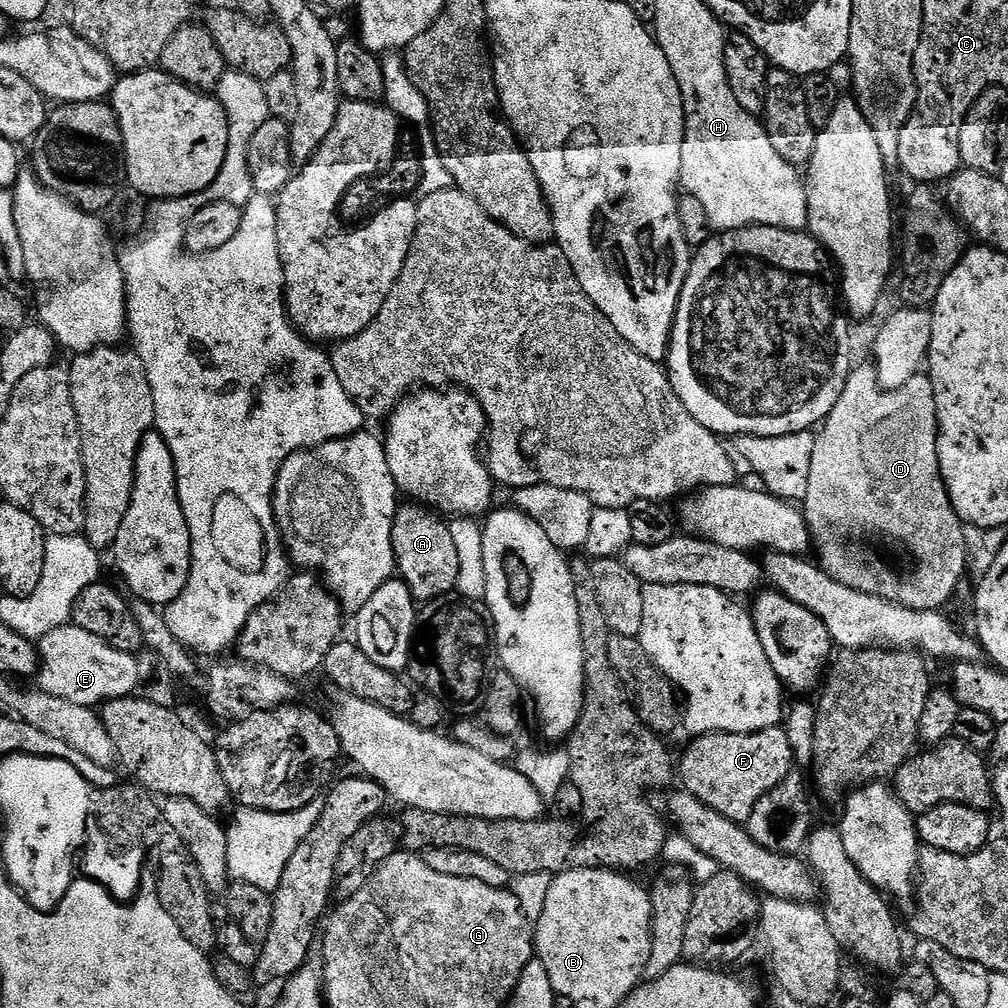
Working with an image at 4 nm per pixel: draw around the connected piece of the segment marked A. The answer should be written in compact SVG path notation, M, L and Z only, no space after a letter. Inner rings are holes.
M403 503L396 511L391 541L394 542L397 573L408 585L414 600L424 604L443 599L455 591L459 557L454 538L450 535L449 523L445 519L431 512L427 505Z

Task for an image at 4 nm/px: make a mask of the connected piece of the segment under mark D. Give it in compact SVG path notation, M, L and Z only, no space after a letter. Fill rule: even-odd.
M856 366L856 367L853 367L853 370L852 370L852 373L850 373L850 375L848 375L848 381L847 381L847 382L846 382L846 386L845 386L845 387L844 387L844 389L843 389L843 390L842 390L842 394L841 394L841 395L840 395L840 397L839 397L839 398L838 398L838 402L837 402L837 403L836 403L836 405L835 405L835 406L834 406L834 410L833 410L833 411L832 411L832 413L830 413L830 415L828 415L828 418L827 418L827 420L825 420L825 421L823 421L823 424L822 424L822 427L821 427L821 428L820 428L820 429L819 429L819 432L818 432L818 435L817 435L817 436L816 436L816 445L815 445L815 446L814 446L814 458L812 458L812 459L811 459L811 460L810 460L810 486L806 486L806 498L805 498L805 499L804 499L804 500L803 500L803 502L802 502L802 511L803 511L803 513L804 513L804 518L805 518L805 520L807 520L807 522L808 522L808 527L809 527L809 529L811 529L811 531L812 531L812 532L813 532L813 533L815 533L815 536L814 536L814 544L815 544L815 547L816 547L816 544L817 544L817 546L818 546L818 547L820 547L820 557L818 557L818 563L819 563L819 566L820 566L820 569L821 569L821 570L823 570L823 572L825 572L825 573L826 573L826 574L830 574L830 578L834 578L834 582L842 582L842 586L850 586L850 590L858 590L858 591L859 591L859 592L865 592L865 593L866 593L866 594L870 594L870 595L871 595L871 596L880 596L880 597L882 597L882 599L883 599L883 600L891 600L891 601L892 601L892 603L894 603L894 604L900 604L900 605L901 605L901 606L902 606L902 607L903 607L903 608L913 608L913 609L914 609L914 610L922 610L922 611L923 611L923 612L935 612L935 611L937 611L937 610L940 610L940 609L943 609L943 608L944 608L944 607L945 607L945 606L944 606L944 605L943 605L943 604L944 604L944 603L946 603L946 602L947 602L947 600L948 600L948 599L950 599L950 598L951 598L951 596L952 596L952 595L954 595L954 594L955 594L955 592L956 592L956 587L958 587L958 586L959 586L959 584L960 584L960 579L962 579L962 578L963 578L963 576L964 576L964 571L966 571L966 570L967 570L967 568L968 568L968 540L967 540L967 538L966 538L966 537L964 537L964 531L966 531L966 525L965 525L965 523L964 523L964 521L963 521L963 520L960 520L960 519L959 519L959 518L958 518L958 514L957 514L957 513L956 513L956 511L955 511L955 510L954 510L954 506L953 506L953 505L952 505L952 503L951 503L951 502L950 502L950 494L949 494L949 493L948 493L948 491L947 491L947 490L946 490L946 486L945 486L945 485L944 485L944 479L943 479L943 478L942 478L942 474L941 474L941 473L940 473L940 463L939 463L939 462L938 462L938 434L939 434L939 433L940 433L940 431L939 431L939 430L938 430L938 410L937 410L937 409L936 409L936 403L935 403L935 402L934 402L934 386L933 386L933 385L932 385L932 377L931 377L931 375L928 375L928 374L919 374L919 375L917 375L917 376L915 376L915 377L914 377L914 378L912 378L912 379L911 379L911 380L910 380L910 382L907 382L907 384L906 384L906 385L904 385L904 386L902 386L902 387L901 387L901 388L900 388L900 389L894 389L894 390L892 390L892 391L884 391L884 389L882 389L882 388L881 388L881 386L880 386L880 383L879 383L879 381L878 381L878 380L877 380L877 375L876 375L876 373L875 373L875 371L873 371L873 369L872 369L872 368L871 368L871 367L868 367L868 368L860 368L860 366ZM824 527L828 527L828 528L853 528L853 530L854 530L854 531L856 531L856 532L877 532L877 534L878 534L878 535L880 535L880 536L885 536L885 538L886 538L886 539L888 539L888 540L897 540L897 542L898 542L898 543L900 543L900 544L905 544L905 546L906 546L906 547L908 547L908 552L909 552L909 554L910 554L910 555L912 555L912 556L913 556L913 558L914 558L914 559L916 559L916 573L914 573L914 574L913 574L913 576L912 576L912 580L903 580L903 578L902 578L902 577L900 577L900 576L899 576L899 574L898 574L898 573L896 573L896 572L891 572L891 570L890 570L890 569L888 569L888 568L887 568L887 566L886 566L886 565L884 565L884 564L883 564L883 562L882 562L882 561L880 561L880 560L879 560L879 558L878 558L878 557L876 557L876 556L867 556L867 554L866 554L866 553L864 553L864 552L855 552L855 550L854 550L854 549L852 549L852 548L851 548L851 546L850 546L850 545L848 545L848 544L844 544L844 536L843 536L843 534L842 534L842 533L840 533L840 532L820 532L820 531L822 531L822 530L823 530L823 528L824 528Z

